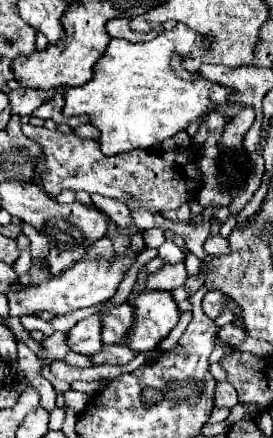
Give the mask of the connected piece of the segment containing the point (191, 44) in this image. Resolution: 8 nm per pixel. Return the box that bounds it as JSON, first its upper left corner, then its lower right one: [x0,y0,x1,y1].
[63,24,237,156]

